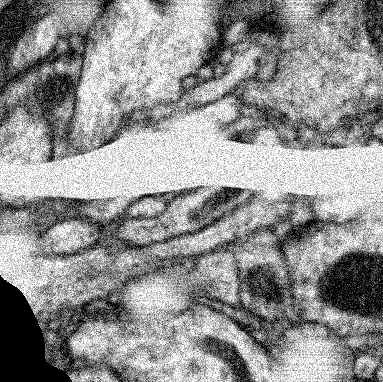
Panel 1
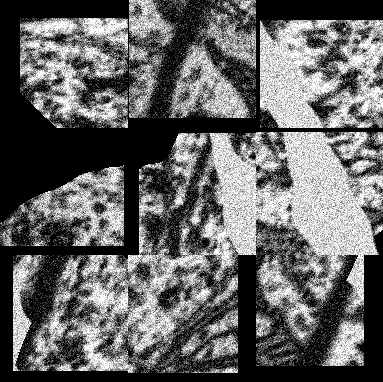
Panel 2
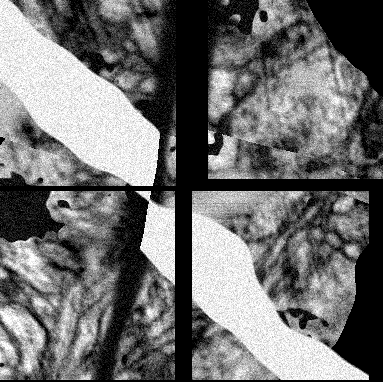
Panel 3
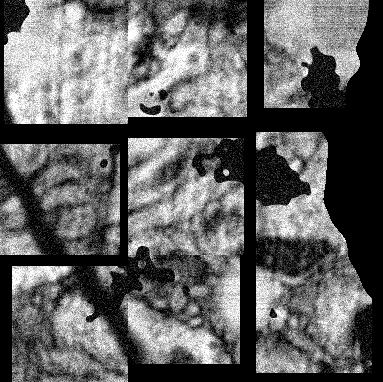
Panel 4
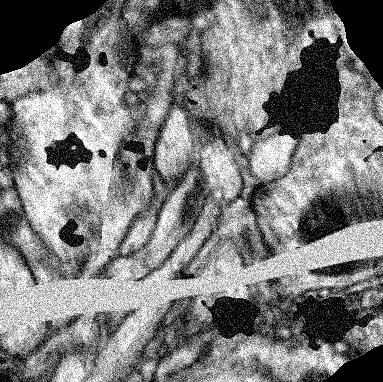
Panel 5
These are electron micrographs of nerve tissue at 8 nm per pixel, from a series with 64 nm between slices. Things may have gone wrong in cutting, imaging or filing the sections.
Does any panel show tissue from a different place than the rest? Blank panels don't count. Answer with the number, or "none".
2

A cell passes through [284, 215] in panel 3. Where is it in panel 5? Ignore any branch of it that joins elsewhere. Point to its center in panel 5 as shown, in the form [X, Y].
[350, 166]

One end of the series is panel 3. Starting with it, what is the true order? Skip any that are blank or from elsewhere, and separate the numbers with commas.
3, 5, 1, 4

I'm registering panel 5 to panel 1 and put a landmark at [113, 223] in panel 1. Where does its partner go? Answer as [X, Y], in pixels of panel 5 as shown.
[105, 268]

